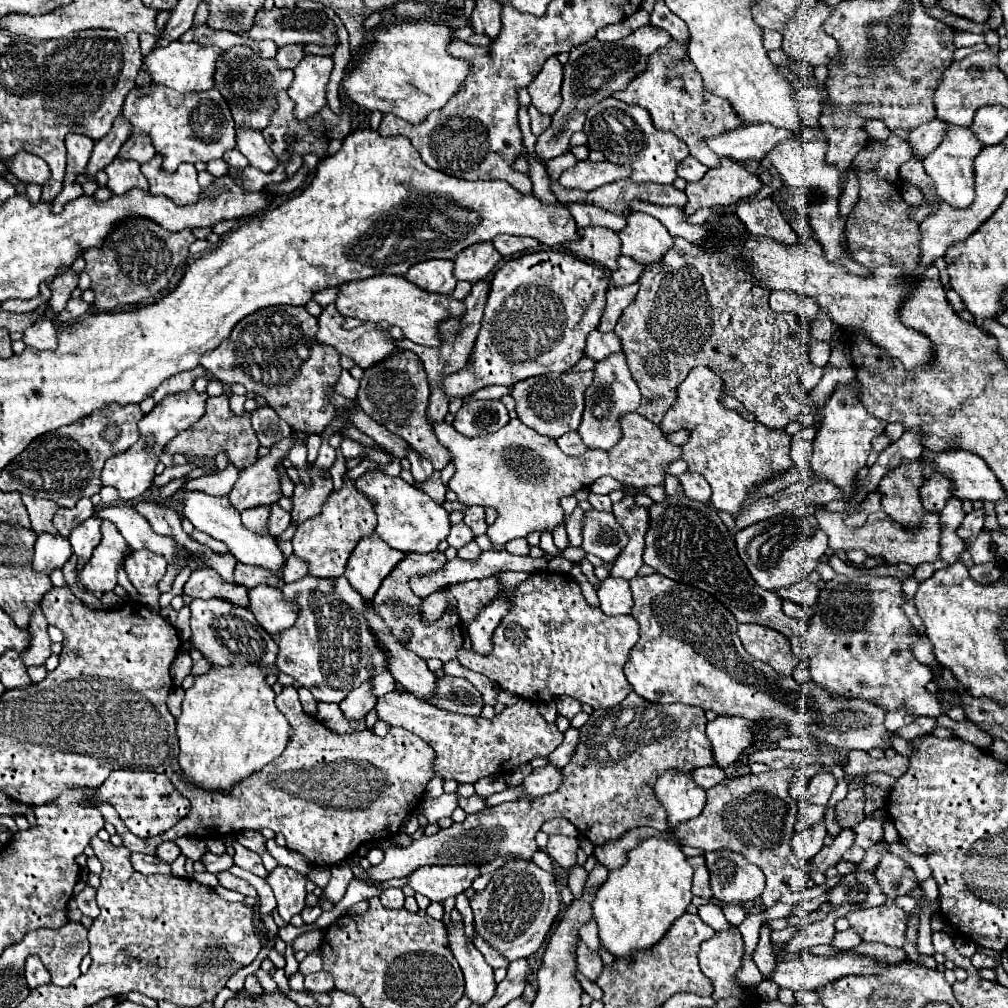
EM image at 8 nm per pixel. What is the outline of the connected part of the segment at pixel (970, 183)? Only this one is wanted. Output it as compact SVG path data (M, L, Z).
M948 126L948 132L940 142L940 146L922 160L926 174L936 184L938 196L946 204L954 208L968 208L974 202L974 158L978 156L980 150L982 150L982 144L976 140L970 128Z

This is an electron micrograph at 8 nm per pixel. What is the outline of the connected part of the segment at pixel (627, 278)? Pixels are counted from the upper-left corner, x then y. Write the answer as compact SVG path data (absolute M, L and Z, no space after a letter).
M620 256L618 258L618 270L612 272L612 284L614 286L626 286L626 284L632 284L640 278L644 266L634 262L632 258L628 256Z

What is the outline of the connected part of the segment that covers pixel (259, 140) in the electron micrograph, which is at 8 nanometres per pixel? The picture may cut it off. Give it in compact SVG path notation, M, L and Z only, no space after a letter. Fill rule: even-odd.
M238 130L236 132L238 140L238 150L248 158L250 166L262 170L262 172L272 172L278 166L278 158L266 144L262 132L258 130Z

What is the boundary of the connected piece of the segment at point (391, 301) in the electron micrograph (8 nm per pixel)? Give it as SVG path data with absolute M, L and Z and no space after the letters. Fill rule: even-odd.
M370 276L366 280L352 280L338 286L336 308L344 318L358 318L362 322L388 322L404 330L404 338L422 344L422 346L438 346L438 324L446 318L464 314L464 304L446 294L430 294L420 290L416 284L408 282L402 276Z

